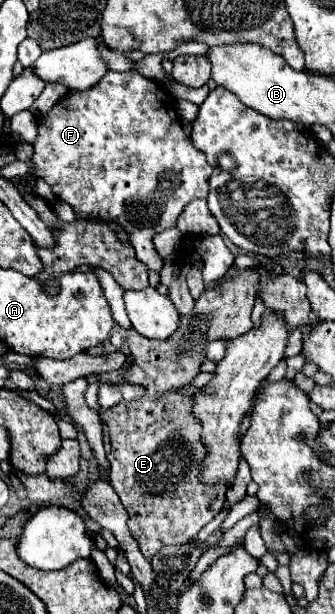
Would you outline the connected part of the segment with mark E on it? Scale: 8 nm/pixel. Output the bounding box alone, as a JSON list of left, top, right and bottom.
[102,269,256,561]

